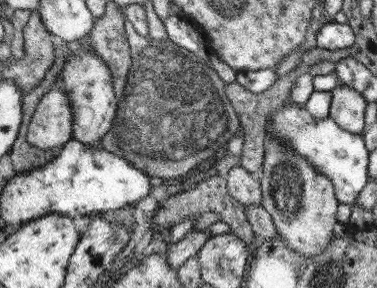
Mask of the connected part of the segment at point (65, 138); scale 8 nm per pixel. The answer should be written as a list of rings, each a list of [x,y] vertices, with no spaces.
[[[57,84],[39,100],[27,128],[27,144],[57,150],[73,140],[73,110],[69,94]]]

